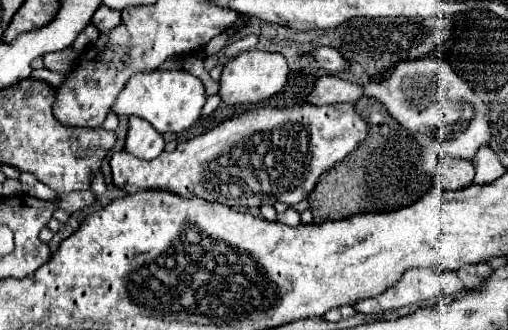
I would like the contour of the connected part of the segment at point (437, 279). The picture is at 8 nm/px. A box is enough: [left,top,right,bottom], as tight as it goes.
[353,268,463,312]

